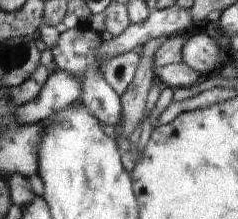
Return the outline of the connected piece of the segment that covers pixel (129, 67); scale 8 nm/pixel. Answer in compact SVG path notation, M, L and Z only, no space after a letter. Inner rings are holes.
M131 50L112 57L108 61L103 71L104 80L117 92L118 96L122 96L132 82L139 60L140 55Z

